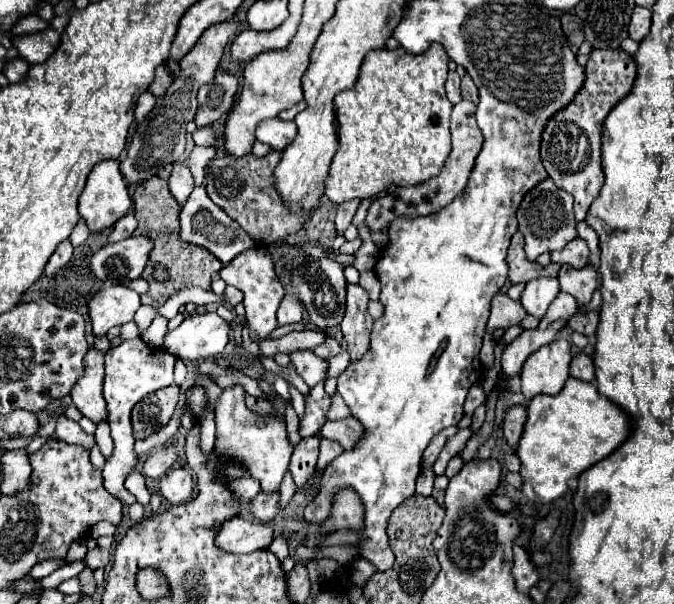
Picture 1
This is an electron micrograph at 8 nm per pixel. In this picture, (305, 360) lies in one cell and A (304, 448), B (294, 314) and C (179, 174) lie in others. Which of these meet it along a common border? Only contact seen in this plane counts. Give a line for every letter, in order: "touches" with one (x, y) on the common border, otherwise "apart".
A: apart
B: apart
C: apart

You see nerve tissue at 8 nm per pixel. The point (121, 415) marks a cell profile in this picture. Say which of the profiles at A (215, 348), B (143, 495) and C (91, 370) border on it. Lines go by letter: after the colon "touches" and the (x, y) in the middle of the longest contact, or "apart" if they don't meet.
A: touches (169, 352)
B: touches (126, 487)
C: touches (102, 389)

